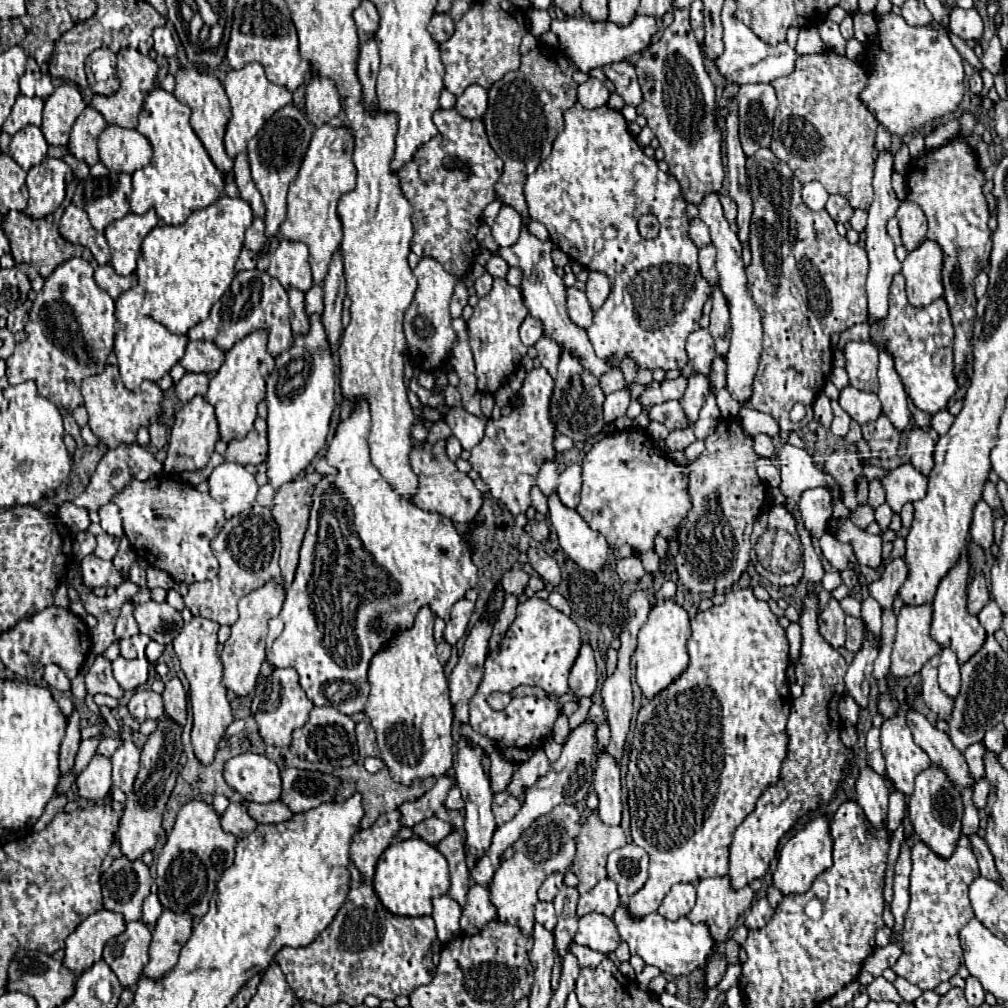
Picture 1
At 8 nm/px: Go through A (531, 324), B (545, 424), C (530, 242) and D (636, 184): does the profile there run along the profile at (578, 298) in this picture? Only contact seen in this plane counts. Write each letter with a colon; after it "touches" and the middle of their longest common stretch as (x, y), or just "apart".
A: apart
B: apart
C: touches (569, 315)
D: touches (591, 321)

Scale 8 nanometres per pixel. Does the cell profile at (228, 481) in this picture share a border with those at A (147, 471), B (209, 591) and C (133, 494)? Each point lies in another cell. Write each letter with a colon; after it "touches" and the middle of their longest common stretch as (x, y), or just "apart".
A: apart
B: touches (240, 512)
C: touches (219, 504)

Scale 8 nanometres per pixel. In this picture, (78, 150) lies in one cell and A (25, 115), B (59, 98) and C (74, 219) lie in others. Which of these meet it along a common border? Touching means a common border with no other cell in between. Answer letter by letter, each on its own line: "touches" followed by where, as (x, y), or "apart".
A: apart
B: touches (73, 124)
C: apart

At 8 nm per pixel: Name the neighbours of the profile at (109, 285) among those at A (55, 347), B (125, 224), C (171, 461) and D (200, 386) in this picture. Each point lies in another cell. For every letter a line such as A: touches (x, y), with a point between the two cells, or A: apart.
A: touches (99, 285)
B: touches (115, 271)
C: apart
D: apart

